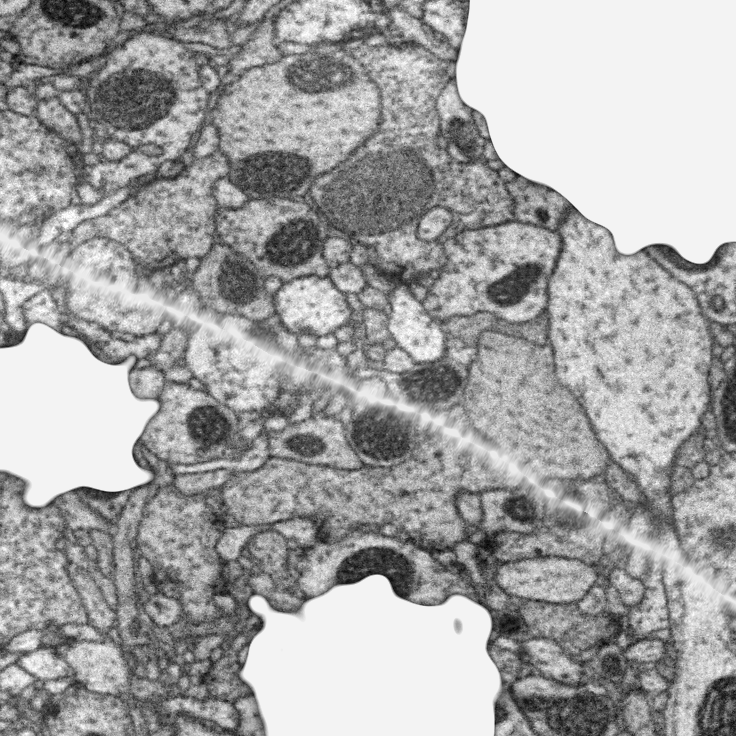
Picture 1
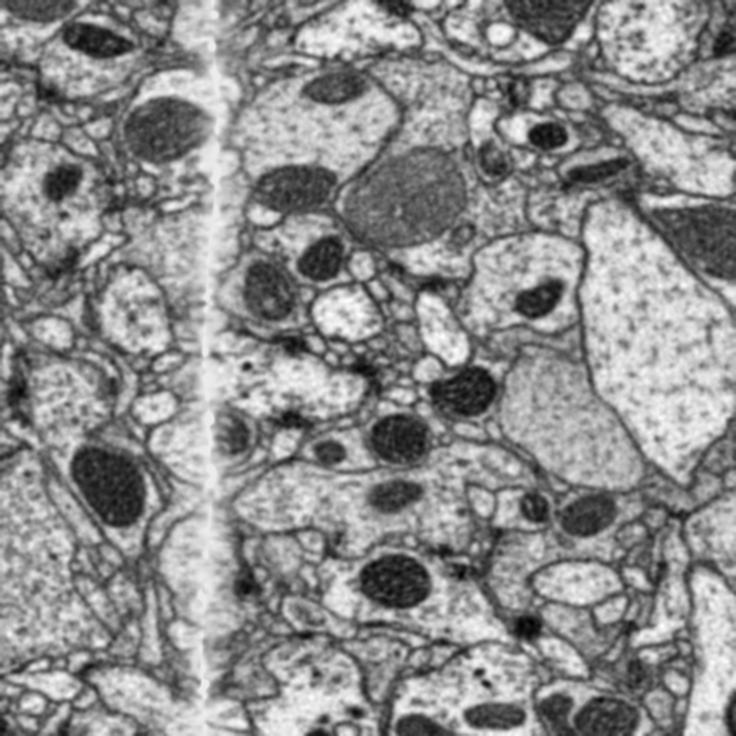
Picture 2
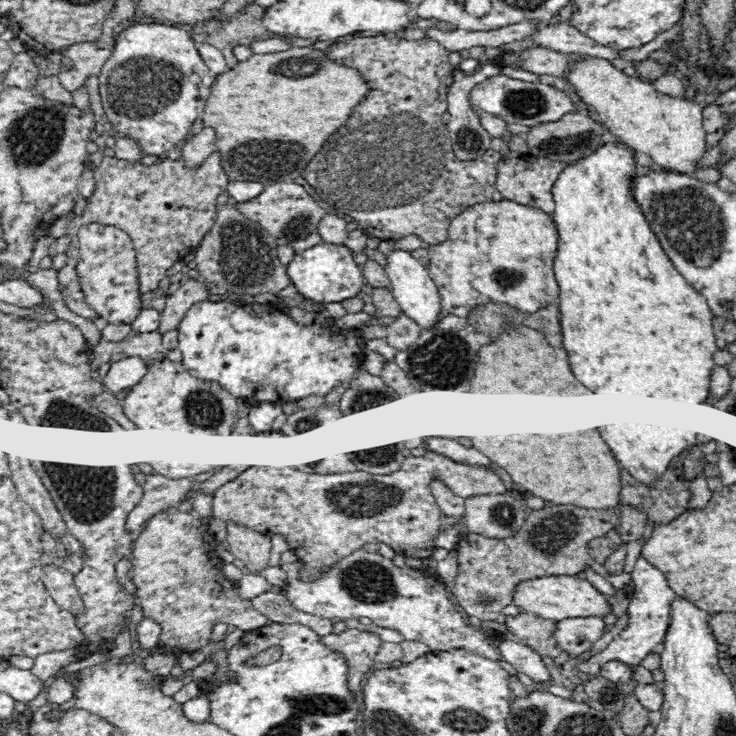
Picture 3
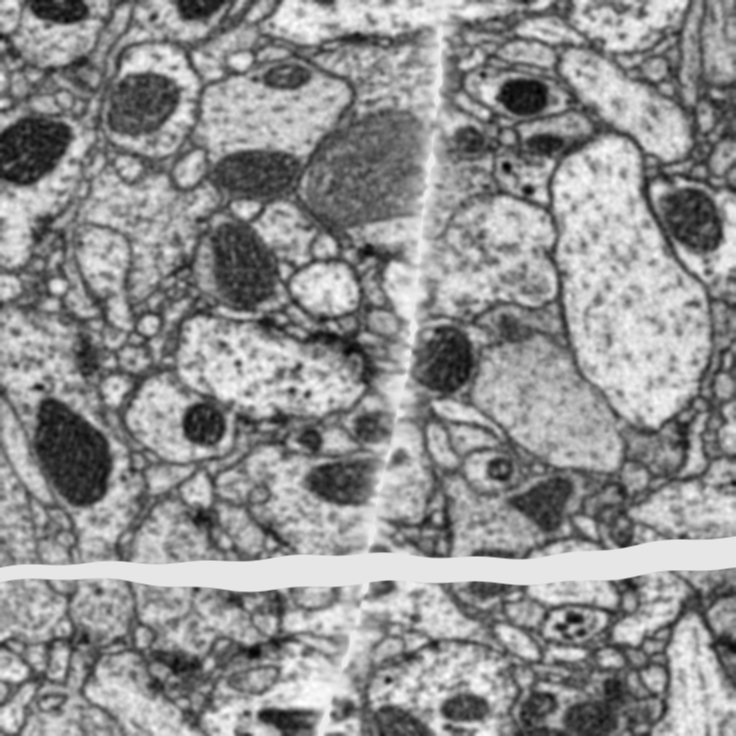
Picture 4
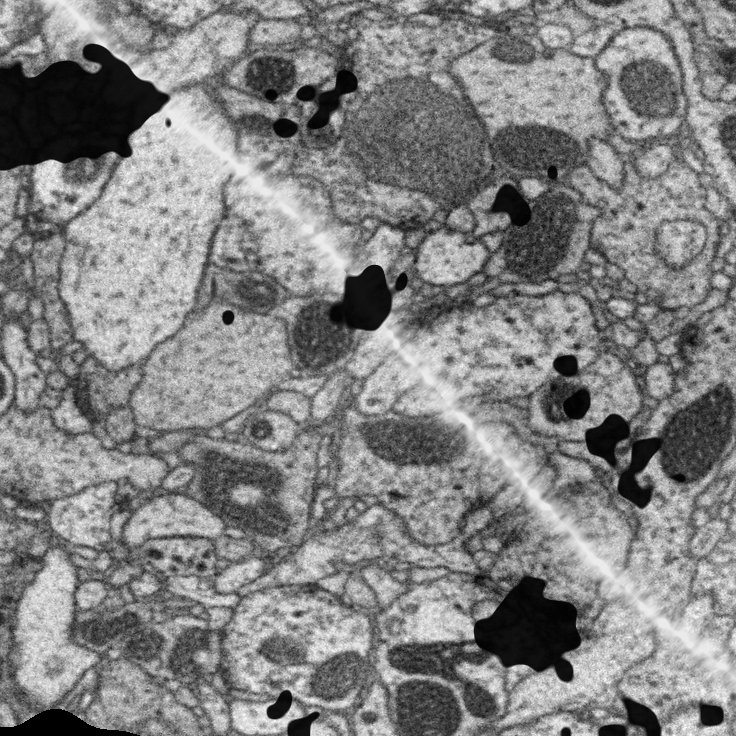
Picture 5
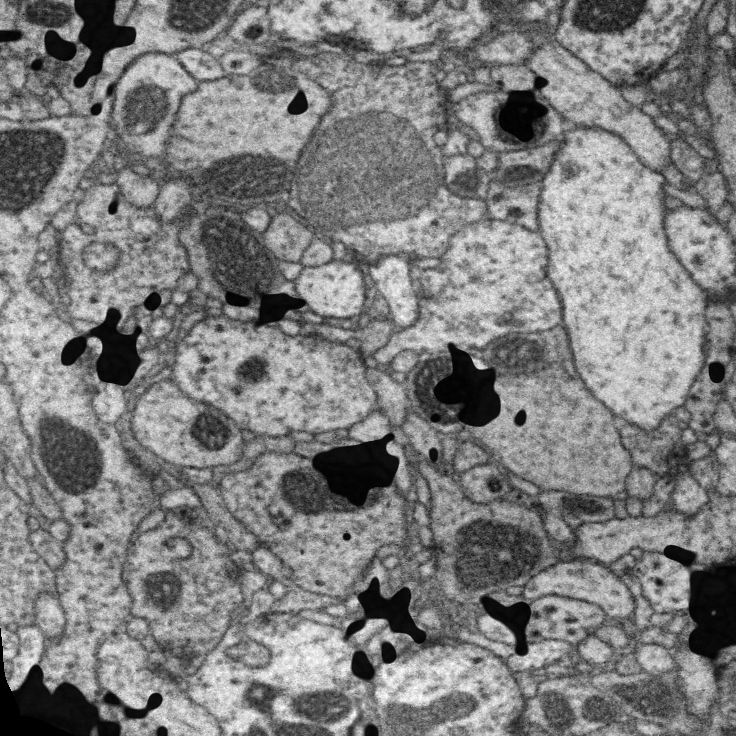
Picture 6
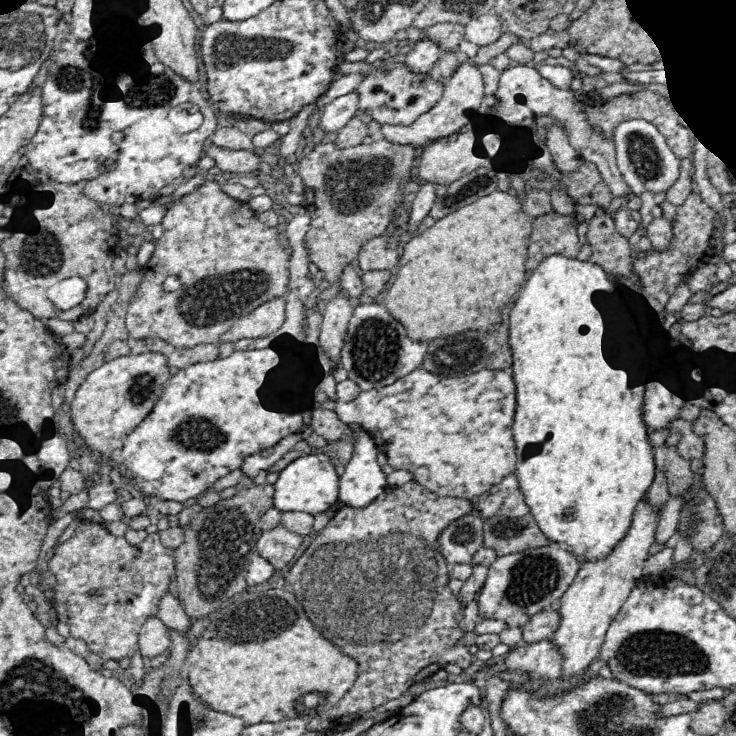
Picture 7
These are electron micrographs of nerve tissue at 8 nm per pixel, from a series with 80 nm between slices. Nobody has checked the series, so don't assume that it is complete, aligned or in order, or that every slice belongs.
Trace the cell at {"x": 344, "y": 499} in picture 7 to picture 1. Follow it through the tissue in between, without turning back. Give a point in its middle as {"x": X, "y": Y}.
{"x": 412, "y": 327}

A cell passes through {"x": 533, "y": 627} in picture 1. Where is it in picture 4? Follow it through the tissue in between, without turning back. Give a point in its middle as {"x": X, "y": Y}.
{"x": 528, "y": 615}

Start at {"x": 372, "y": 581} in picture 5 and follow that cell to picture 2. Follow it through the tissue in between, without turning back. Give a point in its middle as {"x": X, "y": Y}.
{"x": 384, "y": 659}

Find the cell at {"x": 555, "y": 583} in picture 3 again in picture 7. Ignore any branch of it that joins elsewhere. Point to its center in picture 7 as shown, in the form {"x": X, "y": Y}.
{"x": 462, "y": 94}

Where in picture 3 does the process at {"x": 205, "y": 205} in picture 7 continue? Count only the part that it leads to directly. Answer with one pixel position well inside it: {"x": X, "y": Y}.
{"x": 325, "y": 515}

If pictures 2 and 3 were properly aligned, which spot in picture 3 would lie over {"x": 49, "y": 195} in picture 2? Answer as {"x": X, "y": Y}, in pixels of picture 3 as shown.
{"x": 27, "y": 151}

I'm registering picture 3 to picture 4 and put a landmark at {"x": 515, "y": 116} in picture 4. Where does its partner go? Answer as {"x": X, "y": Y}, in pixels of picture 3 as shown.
{"x": 514, "y": 122}

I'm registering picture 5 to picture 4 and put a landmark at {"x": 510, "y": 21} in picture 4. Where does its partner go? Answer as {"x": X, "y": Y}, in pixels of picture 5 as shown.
{"x": 289, "y": 4}

